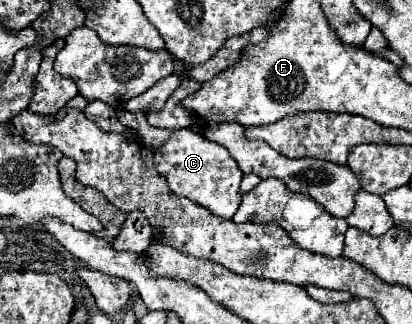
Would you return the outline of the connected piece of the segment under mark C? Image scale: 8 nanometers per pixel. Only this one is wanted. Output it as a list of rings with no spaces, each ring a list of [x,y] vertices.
[[[181,128],[171,132],[165,140],[165,146],[155,150],[155,168],[163,178],[167,178],[173,194],[185,196],[221,218],[233,218],[235,210],[239,208],[239,184],[243,172],[237,168],[237,162],[233,162],[225,146],[213,144],[193,130]]]

